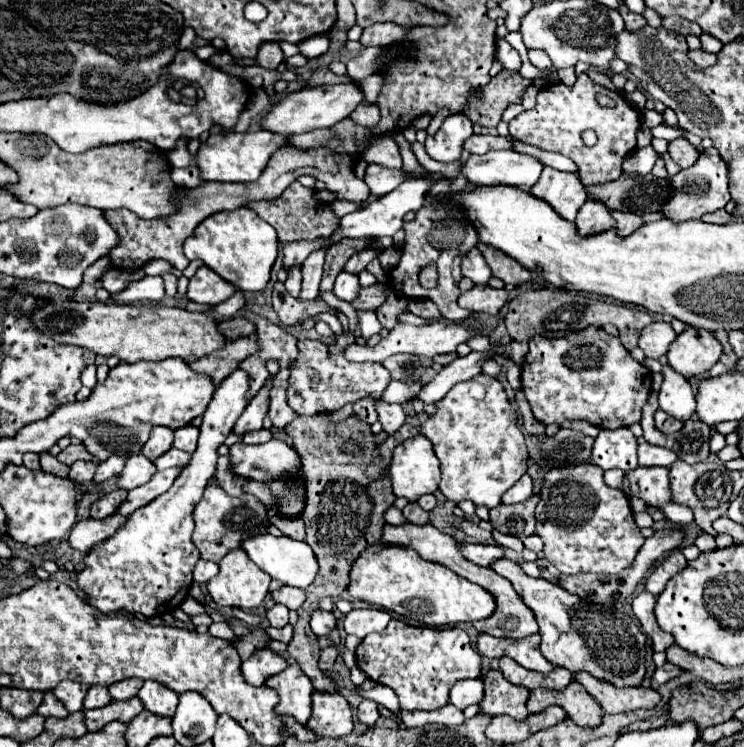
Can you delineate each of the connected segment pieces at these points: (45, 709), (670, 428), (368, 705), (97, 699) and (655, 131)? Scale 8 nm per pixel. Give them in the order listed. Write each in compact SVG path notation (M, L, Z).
M52 692L44 694L44 702L40 704L40 708L36 712L42 714L42 716L46 716L46 718L48 716L54 716L54 718L66 718L68 716L66 706L60 700L56 700L56 696Z
M656 410L654 414L654 420L656 420L656 428L664 434L674 434L674 432L680 432L682 430L682 420L674 420L672 416L666 416L666 412L662 410Z
M364 698L358 706L358 720L366 726L374 726L376 720L380 718L380 712L378 712L378 704L374 700L368 700Z
M94 686L88 690L86 698L84 698L84 708L100 708L100 706L106 706L110 702L110 694L108 694L108 688L102 688L102 686Z
M660 124L660 126L656 126L656 128L652 128L652 136L656 136L656 138L664 138L664 140L674 140L674 138L682 138L684 136L684 132L682 130L674 130L674 128L670 128L670 126L664 126L664 124Z

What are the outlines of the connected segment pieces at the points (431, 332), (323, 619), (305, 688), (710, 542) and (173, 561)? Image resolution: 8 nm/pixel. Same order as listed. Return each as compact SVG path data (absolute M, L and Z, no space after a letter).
M434 320L426 326L414 326L414 324L402 324L398 322L390 332L388 336L384 336L374 348L368 348L368 346L360 346L360 344L350 344L344 348L344 356L346 360L352 360L352 362L384 362L388 356L392 354L398 354L398 352L404 352L404 354L414 354L418 358L434 358L438 354L450 354L450 352L456 352L456 346L466 342L468 336L472 336L474 332L464 328L464 326L458 326L456 322L446 322L446 320Z
M316 610L312 614L310 626L314 630L316 636L328 636L334 628L336 628L336 618L332 612L324 612L324 610Z
M288 666L280 674L270 676L266 680L266 686L274 688L280 696L280 702L276 706L278 714L290 714L300 724L308 722L312 712L310 696L314 688L312 688L312 680L298 666Z
M698 534L694 544L700 548L700 552L706 552L706 550L716 550L716 542L714 542L714 536L710 534Z
M236 368L226 380L222 380L202 416L198 448L194 450L190 464L174 480L172 488L148 506L130 514L126 526L86 554L84 568L78 572L78 586L90 596L90 604L94 608L100 612L116 612L124 608L142 616L162 616L178 608L188 596L190 586L194 584L192 570L200 560L200 552L192 542L192 514L208 480L214 476L218 446L224 444L248 404L248 390L250 376L242 368Z

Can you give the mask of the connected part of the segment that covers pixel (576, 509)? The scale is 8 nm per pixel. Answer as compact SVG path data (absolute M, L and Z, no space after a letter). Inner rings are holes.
M566 464L546 472L536 506L536 534L544 542L544 556L564 574L616 574L628 568L644 536L634 522L630 498L610 488L594 464Z

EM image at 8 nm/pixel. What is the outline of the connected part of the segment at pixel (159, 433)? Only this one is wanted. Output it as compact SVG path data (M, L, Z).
M154 428L154 432L150 434L150 440L144 444L140 454L146 456L148 460L156 460L170 448L172 448L172 430L170 428Z

